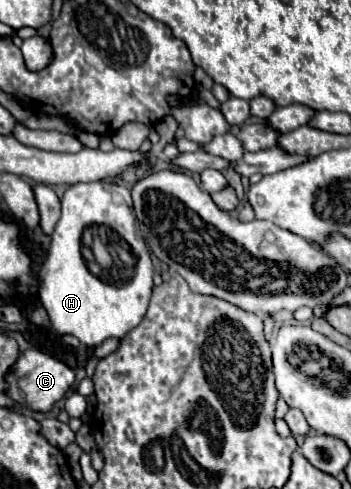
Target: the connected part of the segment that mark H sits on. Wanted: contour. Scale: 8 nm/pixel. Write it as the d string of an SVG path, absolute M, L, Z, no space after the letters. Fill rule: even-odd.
M110 181L76 183L66 189L66 193L62 197L62 217L50 237L46 261L42 263L40 273L38 273L40 301L50 317L52 327L60 335L74 335L84 345L96 347L112 337L122 339L128 331L132 331L140 323L140 319L144 319L144 311L148 309L148 301L150 301L150 293L152 293L154 265L152 265L150 251L136 227L136 217L132 211L130 189L126 189L118 183L110 183ZM92 225L104 225L108 229L108 247L110 247L110 253L114 255L114 265L110 269L106 269L106 273L100 273L100 275L90 273L90 269L82 257L82 233L86 227L92 227Z

